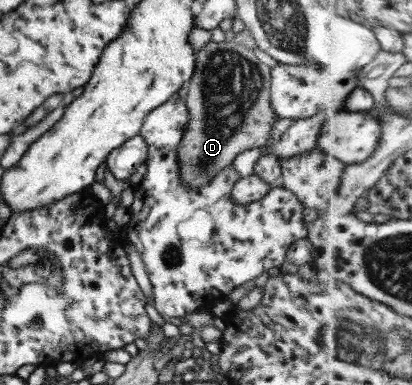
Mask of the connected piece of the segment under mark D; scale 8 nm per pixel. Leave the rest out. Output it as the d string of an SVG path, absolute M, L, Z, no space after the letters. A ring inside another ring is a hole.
M231 41L205 44L194 52L194 72L188 81L185 105L189 112L188 128L181 135L177 148L179 179L188 188L198 188L210 182L223 168L231 166L233 158L250 148L260 148L270 140L270 130L276 116L269 103L269 68L249 46Z

